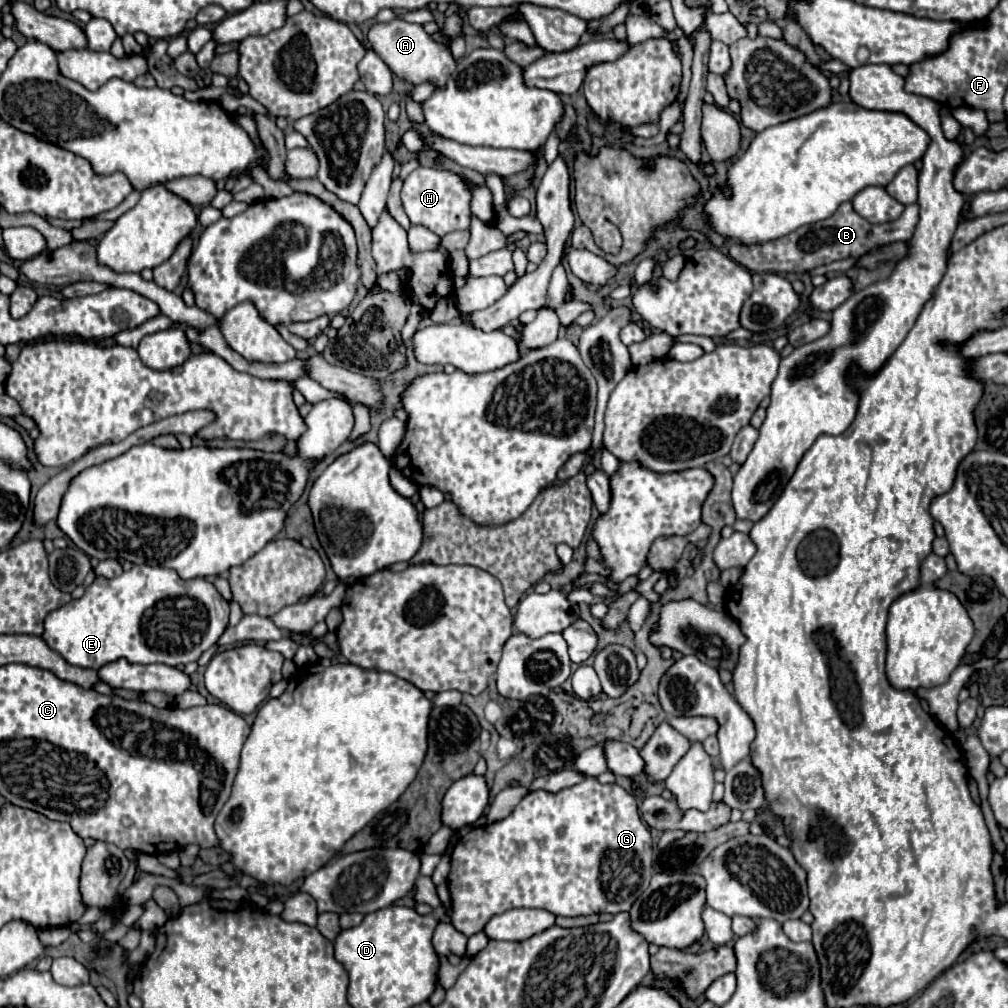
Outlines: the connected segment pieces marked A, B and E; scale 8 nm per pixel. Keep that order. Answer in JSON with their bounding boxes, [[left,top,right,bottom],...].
[[367,19,457,89],[729,203,919,273],[43,565,229,669]]

